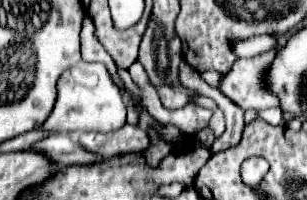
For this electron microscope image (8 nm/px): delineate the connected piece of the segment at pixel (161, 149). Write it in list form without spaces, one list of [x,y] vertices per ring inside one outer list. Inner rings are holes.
[[[149,131],[149,137],[151,137],[151,143],[153,143],[153,145],[151,145],[143,155],[147,155],[147,163],[149,163],[151,167],[157,167],[159,161],[161,161],[165,155],[171,153],[171,147],[169,147],[165,141],[161,141],[159,135],[155,135],[153,131]]]

